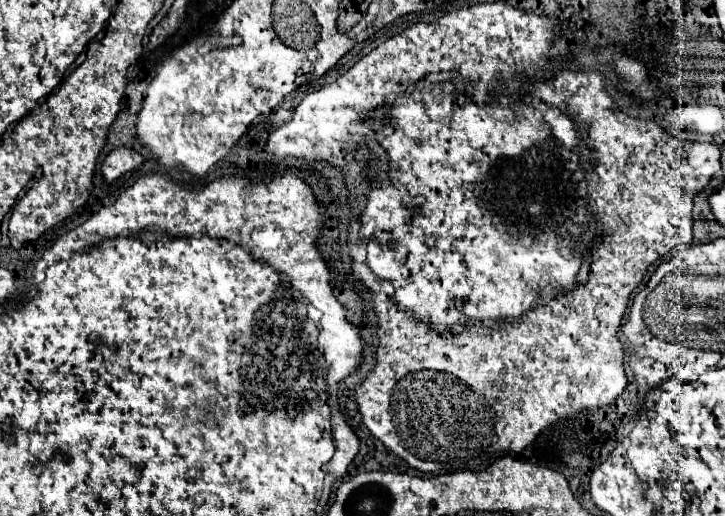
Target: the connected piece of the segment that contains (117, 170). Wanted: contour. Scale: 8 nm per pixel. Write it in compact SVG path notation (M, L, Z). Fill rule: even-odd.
M128 147L112 149L110 155L106 157L106 161L102 163L102 173L104 173L106 183L116 181L120 175L128 173L130 169L138 167L140 163L142 163L142 155L136 153L134 149L128 149Z

